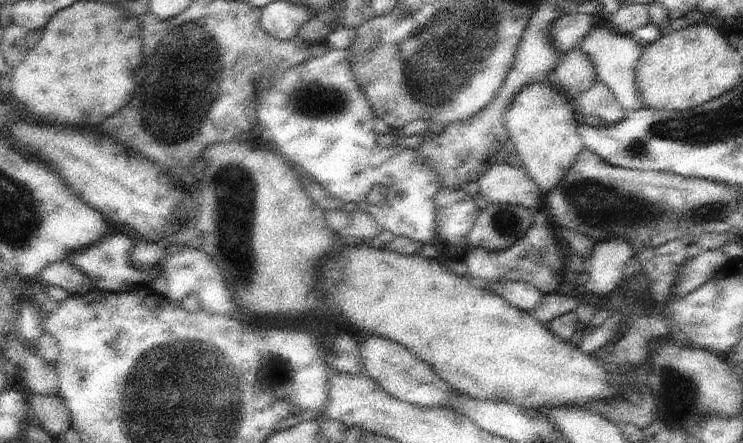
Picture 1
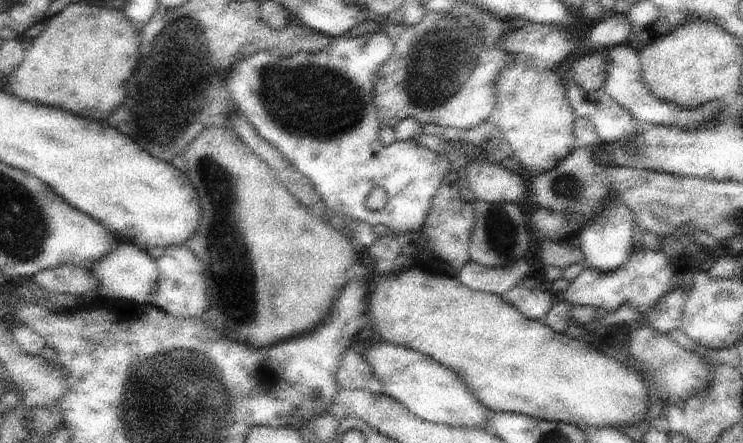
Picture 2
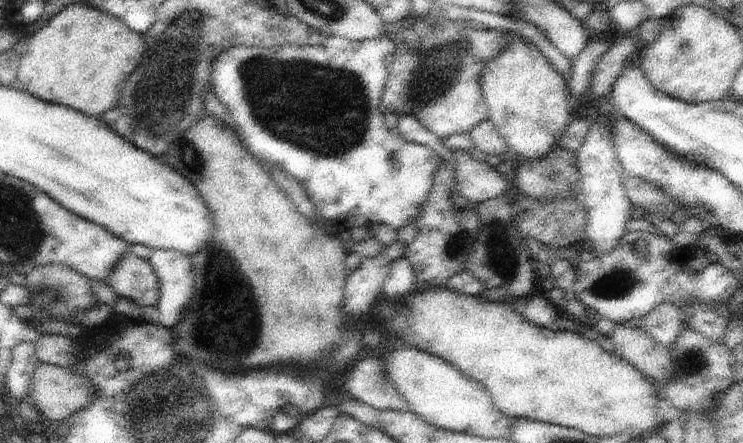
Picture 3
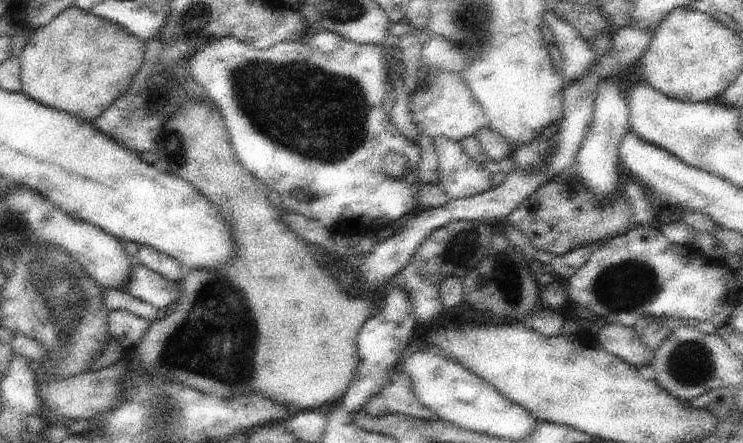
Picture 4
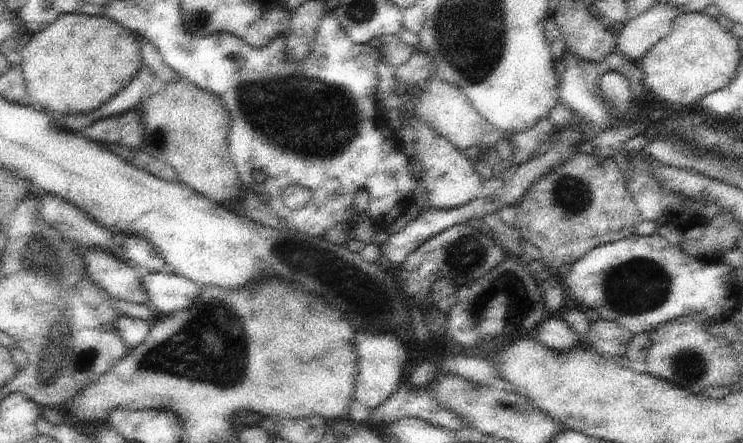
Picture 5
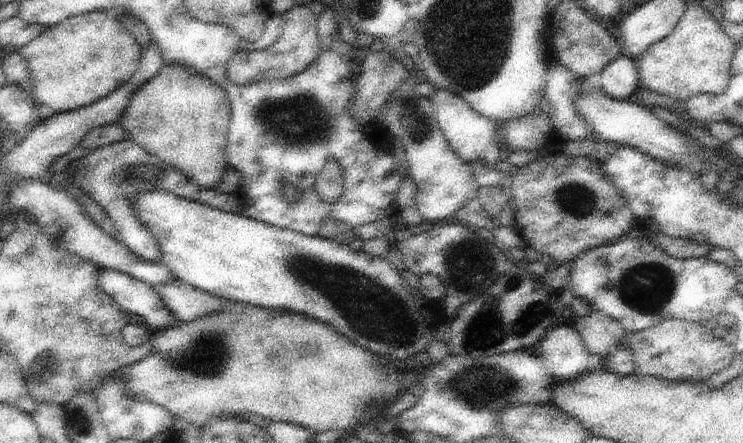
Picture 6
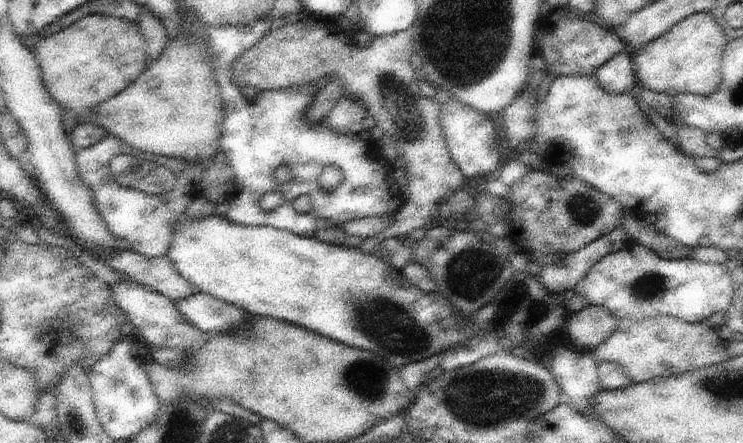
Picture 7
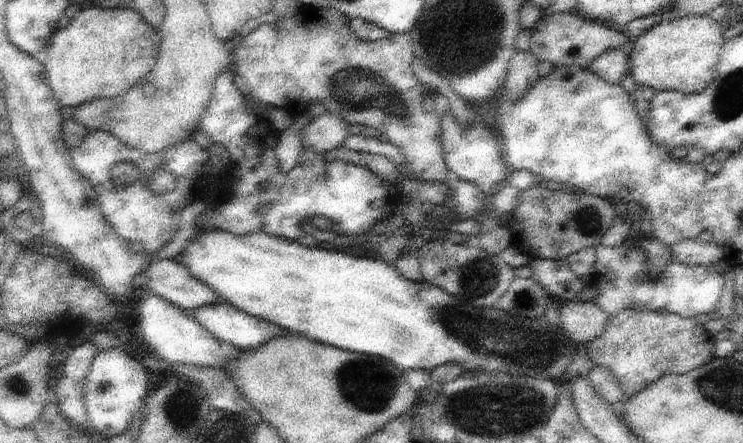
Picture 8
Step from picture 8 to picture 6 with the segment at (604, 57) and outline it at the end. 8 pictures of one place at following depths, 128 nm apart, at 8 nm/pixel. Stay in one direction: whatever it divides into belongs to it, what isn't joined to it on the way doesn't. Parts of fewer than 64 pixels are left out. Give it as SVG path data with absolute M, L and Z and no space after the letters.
M622 53L596 78L604 92L619 101L633 100L641 89L637 62Z

